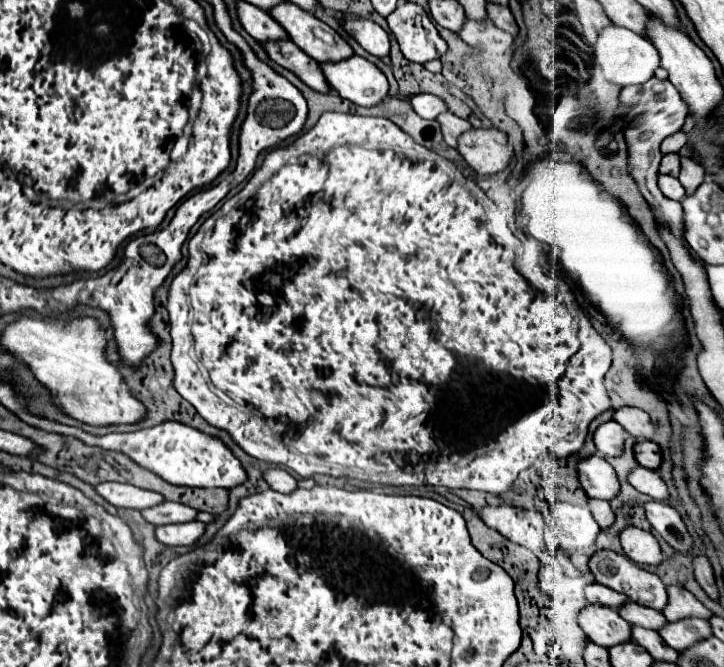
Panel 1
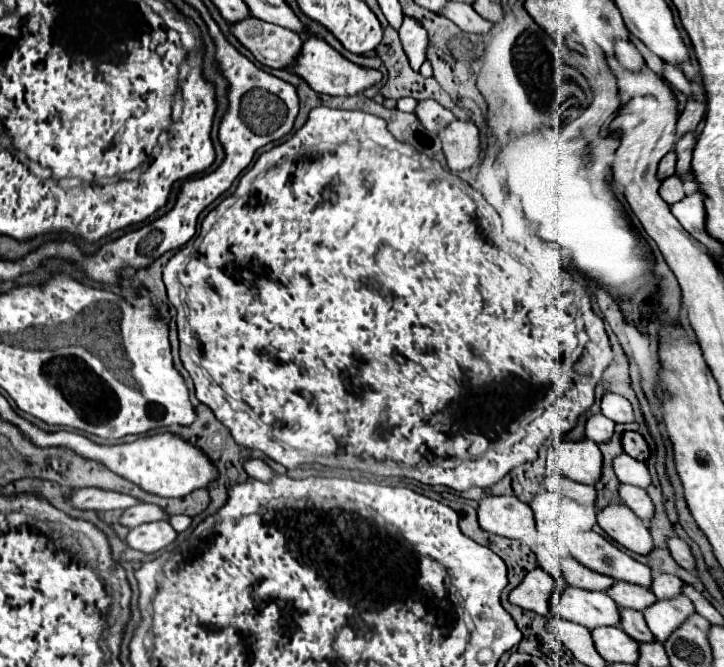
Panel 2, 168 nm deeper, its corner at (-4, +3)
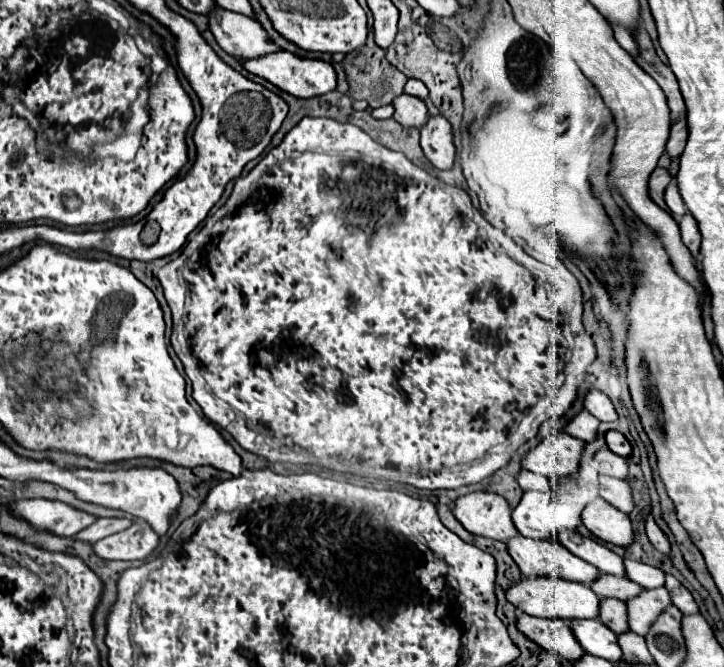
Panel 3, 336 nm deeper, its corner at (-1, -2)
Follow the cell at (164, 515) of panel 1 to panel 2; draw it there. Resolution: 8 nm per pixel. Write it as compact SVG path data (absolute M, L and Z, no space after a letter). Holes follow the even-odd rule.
M136 504L132 508L126 508L120 516L120 524L126 528L136 528L144 522L154 522L154 520L168 520L164 510L160 510L154 504Z

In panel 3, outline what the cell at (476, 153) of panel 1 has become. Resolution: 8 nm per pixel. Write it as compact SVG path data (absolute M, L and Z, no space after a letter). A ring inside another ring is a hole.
M441 115L431 117L421 129L421 147L425 151L425 157L437 169L451 169L457 159L451 123Z

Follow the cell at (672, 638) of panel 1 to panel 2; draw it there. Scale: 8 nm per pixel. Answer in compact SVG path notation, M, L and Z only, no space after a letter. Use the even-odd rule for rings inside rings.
M678 594L668 600L656 600L656 604L644 608L644 620L656 640L664 642L690 614L694 614L692 602Z

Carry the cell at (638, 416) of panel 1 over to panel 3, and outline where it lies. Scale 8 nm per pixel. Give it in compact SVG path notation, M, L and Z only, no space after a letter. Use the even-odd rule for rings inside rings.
M591 389L587 393L587 397L585 397L585 409L591 415L595 415L599 421L617 421L619 419L611 399L605 393L597 391L597 389Z

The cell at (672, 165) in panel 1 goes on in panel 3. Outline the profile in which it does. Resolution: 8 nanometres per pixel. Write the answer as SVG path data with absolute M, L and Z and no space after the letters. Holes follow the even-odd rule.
M657 167L655 173L653 173L651 179L649 179L649 193L651 193L649 197L651 197L659 207L663 207L663 209L667 209L665 203L663 203L663 191L665 191L665 187L669 185L669 181L671 181L671 175L669 175L669 171L663 169L663 167Z

